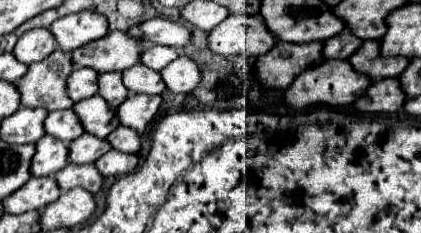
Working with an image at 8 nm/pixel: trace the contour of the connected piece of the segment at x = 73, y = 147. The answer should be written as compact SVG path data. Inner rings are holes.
M84 133L68 143L68 159L70 163L78 163L78 165L94 163L98 157L102 157L108 151L110 151L108 141L92 137L90 133Z

